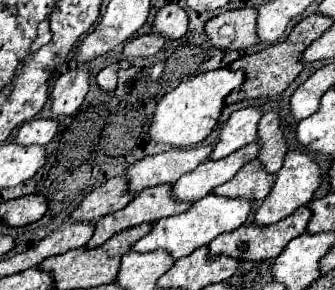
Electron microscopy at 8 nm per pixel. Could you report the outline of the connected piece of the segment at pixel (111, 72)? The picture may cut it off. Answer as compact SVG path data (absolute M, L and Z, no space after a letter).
M130 61L114 63L114 65L102 69L102 71L96 75L96 83L98 83L104 91L114 91L114 89L116 89L116 83L118 83L118 71L120 71L120 69L128 69L128 67L130 67Z

